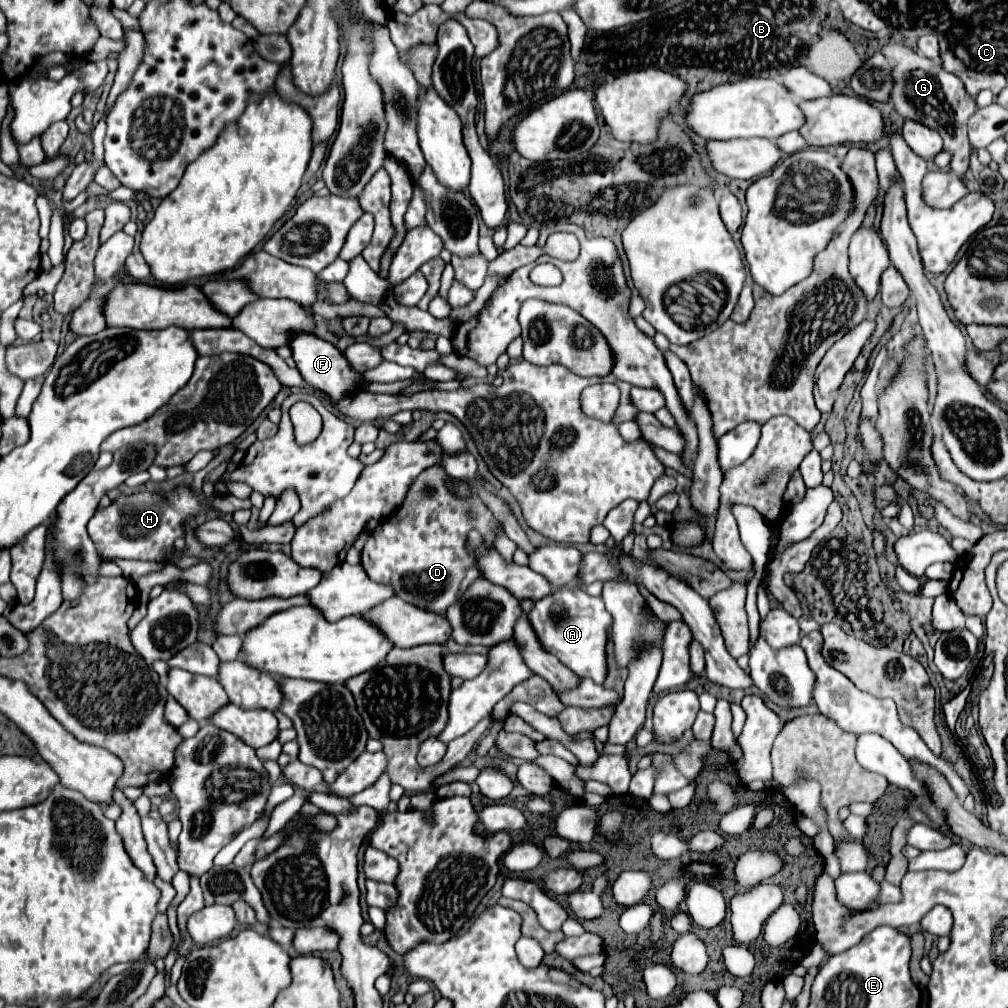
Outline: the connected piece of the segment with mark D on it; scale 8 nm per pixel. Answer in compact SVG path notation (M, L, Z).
M426 468L410 486L404 504L382 520L362 550L362 568L374 582L390 584L398 598L436 614L444 614L446 608L456 602L456 594L460 598L480 576L476 562L464 546L468 528L482 532L488 542L492 542L494 534L502 528L482 504L472 484L472 498L460 500L446 488L446 478L442 468Z

